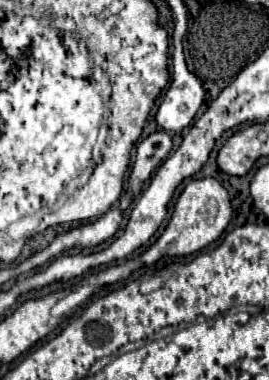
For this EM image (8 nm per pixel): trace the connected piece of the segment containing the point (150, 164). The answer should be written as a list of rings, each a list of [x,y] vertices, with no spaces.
[[[154,132],[136,146],[136,160],[130,170],[130,200],[142,192],[144,182],[152,176],[152,172],[160,166],[170,150],[172,140],[166,132]]]

